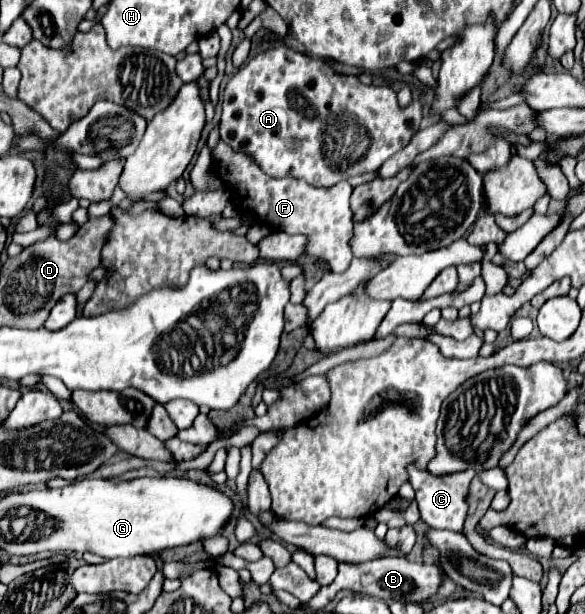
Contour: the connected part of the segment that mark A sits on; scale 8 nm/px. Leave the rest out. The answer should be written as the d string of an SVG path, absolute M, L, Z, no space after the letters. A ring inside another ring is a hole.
M272 46L272 48L256 54L252 60L248 60L228 82L228 86L224 90L224 110L222 110L222 118L220 118L220 138L224 142L228 142L234 150L242 150L248 156L252 156L252 160L272 178L292 176L292 178L304 178L308 184L314 184L314 186L334 186L340 180L348 180L352 176L366 174L366 172L376 172L388 158L392 158L398 150L402 150L402 146L406 146L406 142L410 142L410 138L420 130L420 122L422 122L420 96L414 96L406 108L400 108L396 92L390 86L384 86L384 84L382 86L374 86L374 84L366 86L356 76L340 74L330 64L326 64L322 60L314 60L306 54L290 50L288 46Z

